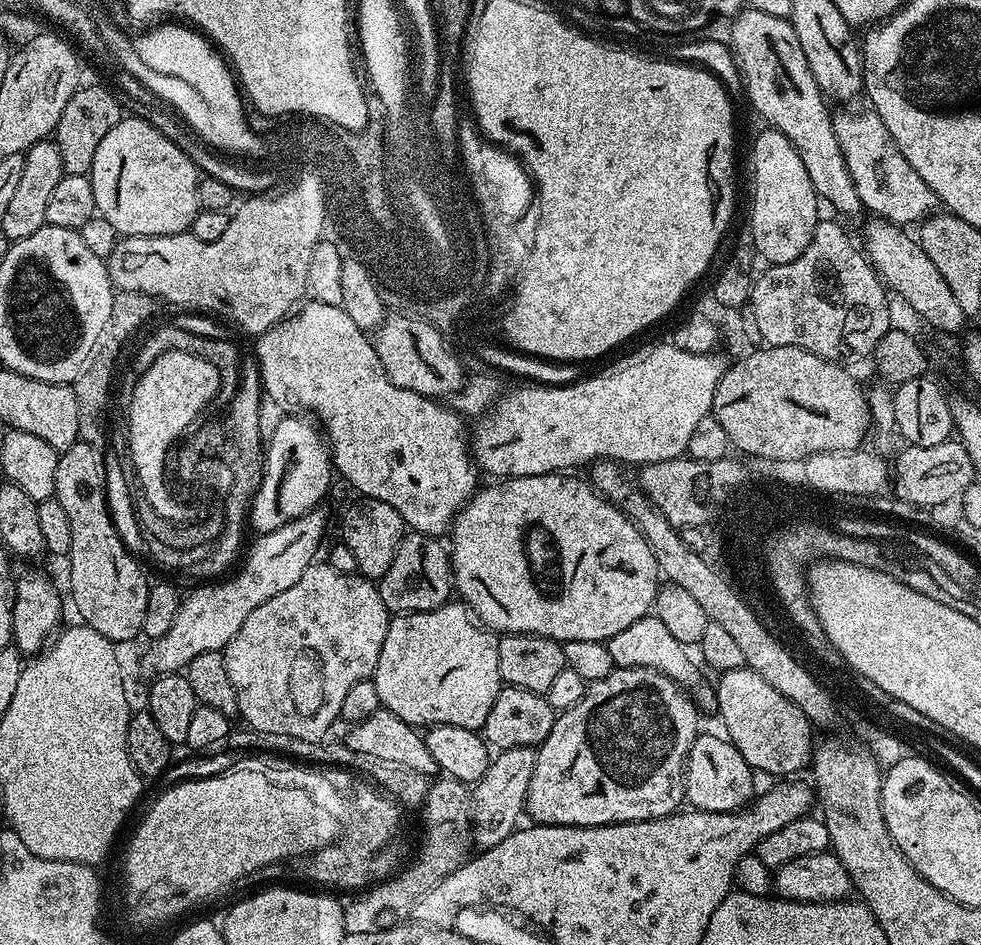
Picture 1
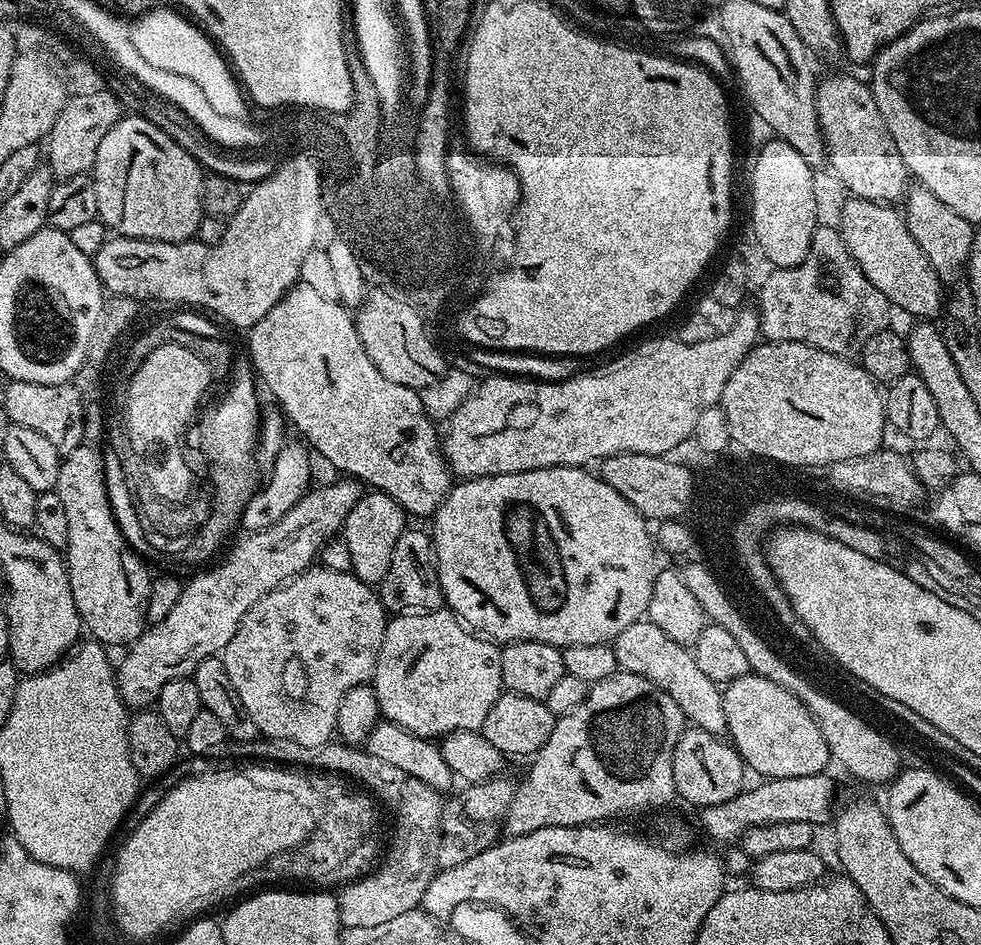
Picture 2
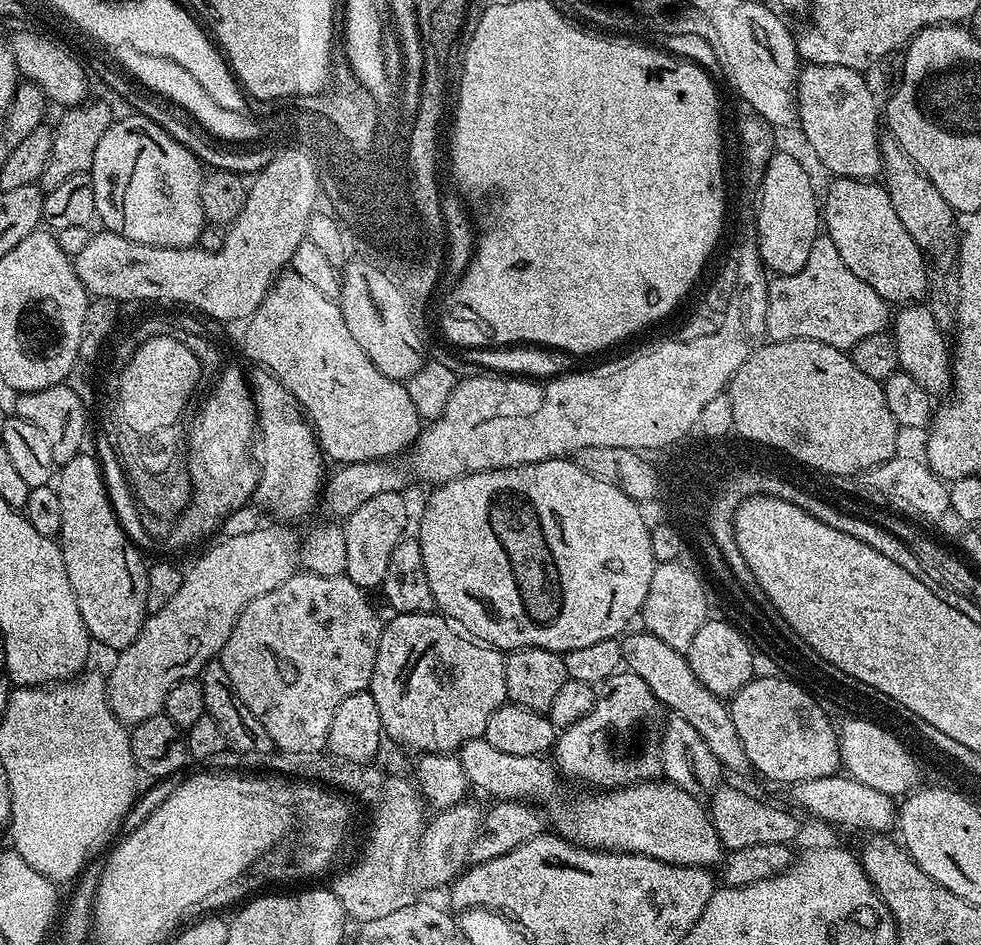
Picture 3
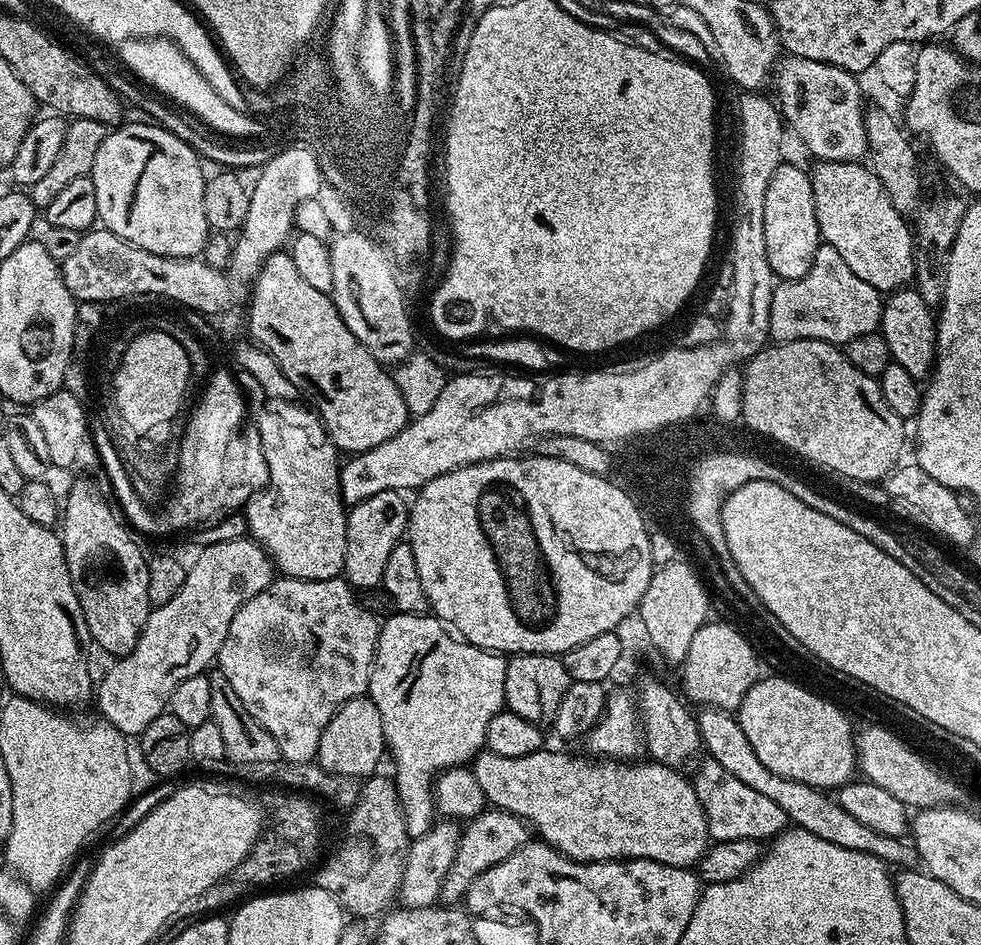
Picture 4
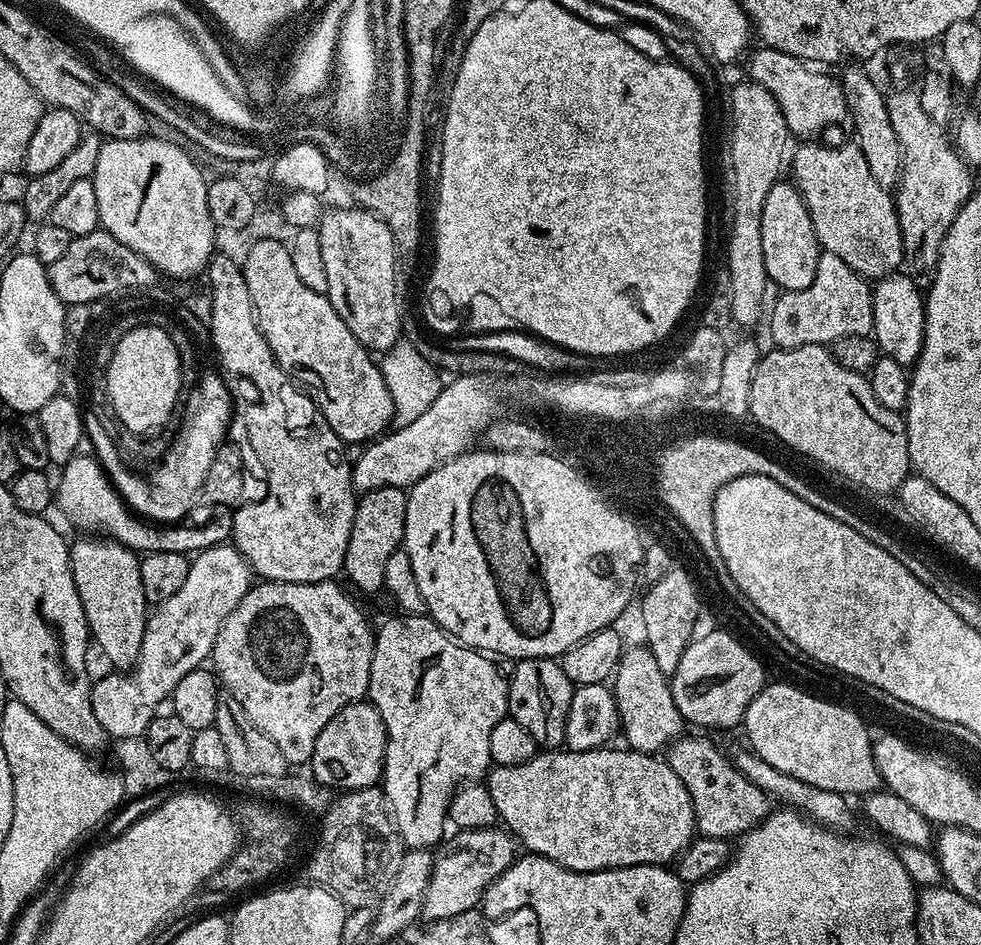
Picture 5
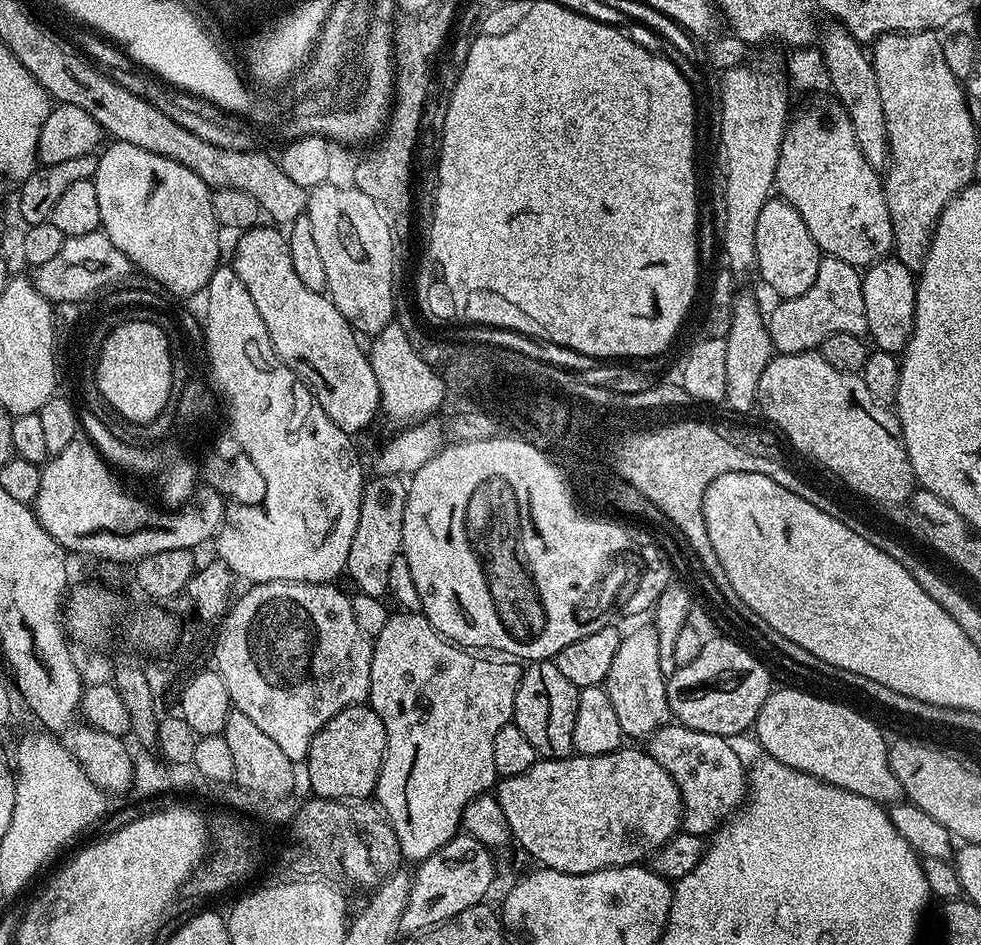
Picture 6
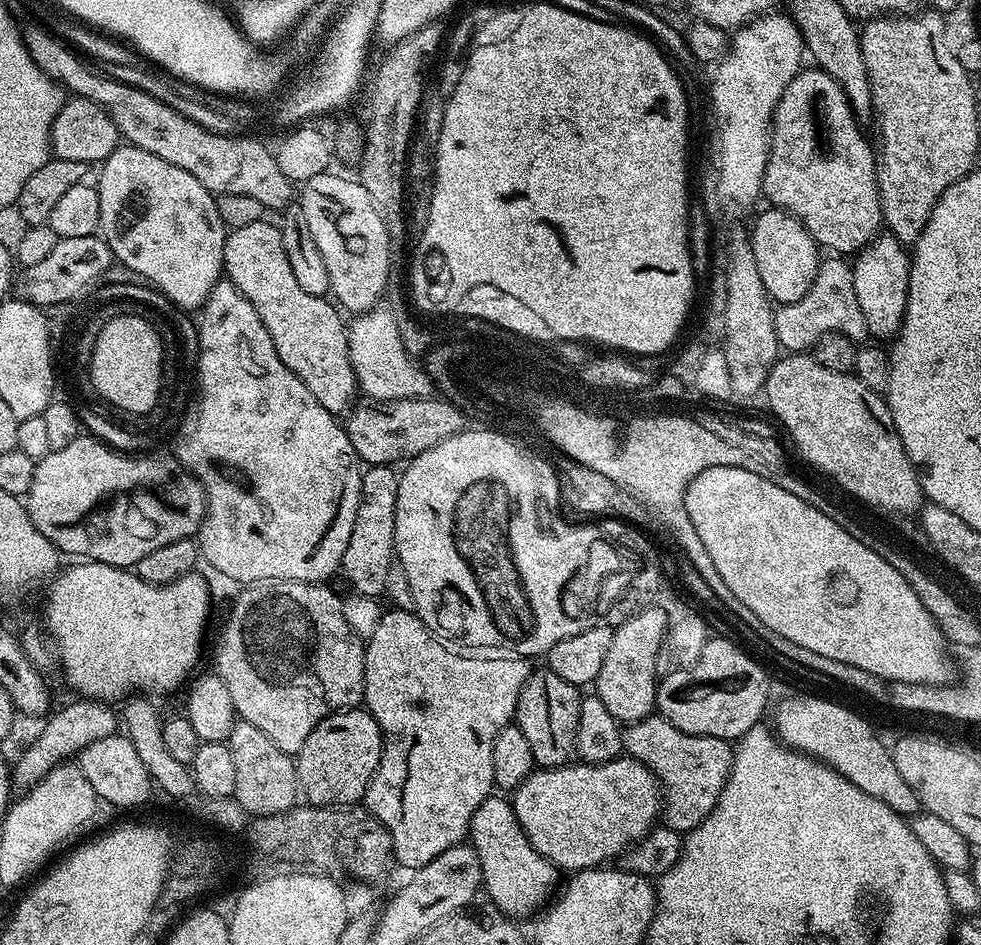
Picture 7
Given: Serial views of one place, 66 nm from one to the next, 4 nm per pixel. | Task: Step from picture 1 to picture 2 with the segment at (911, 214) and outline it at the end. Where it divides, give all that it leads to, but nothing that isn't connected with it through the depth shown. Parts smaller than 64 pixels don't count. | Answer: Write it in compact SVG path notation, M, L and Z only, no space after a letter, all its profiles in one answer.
M840 74L826 80L820 80L816 87L816 100L815 100L816 113L818 114L818 120L820 122L820 132L824 136L824 151L826 153L827 167L832 167L832 172L838 179L844 183L844 188L853 197L859 200L872 200L876 204L886 204L889 206L895 205L897 202L903 201L909 187L910 177L908 174L908 168L902 162L902 154L898 154L898 146L894 146L894 138L890 138L890 130L886 130L886 122L882 118L882 114L878 111L876 101L872 94L871 87L864 81L864 83L858 80L854 76L848 74Z

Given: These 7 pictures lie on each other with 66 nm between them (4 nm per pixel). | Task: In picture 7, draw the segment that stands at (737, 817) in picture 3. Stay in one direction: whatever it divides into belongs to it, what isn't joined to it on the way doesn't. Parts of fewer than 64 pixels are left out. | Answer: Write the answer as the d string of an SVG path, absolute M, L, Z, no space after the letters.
M653 714L623 729L624 752L639 760L662 789L662 820L667 827L687 834L714 810L732 769L733 745L722 738L686 734L665 716Z

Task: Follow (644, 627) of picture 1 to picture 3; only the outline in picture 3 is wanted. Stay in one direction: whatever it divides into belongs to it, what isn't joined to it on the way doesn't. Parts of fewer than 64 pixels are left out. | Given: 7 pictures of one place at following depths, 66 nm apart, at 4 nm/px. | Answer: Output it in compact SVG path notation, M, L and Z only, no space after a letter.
M629 631L623 637L620 646L624 655L623 667L627 671L638 674L638 678L642 678L646 686L650 686L652 693L660 699L661 705L669 713L690 722L690 726L694 726L694 730L702 734L706 746L710 746L710 754L718 758L721 769L728 771L729 768L732 772L749 771L746 746L742 746L742 738L738 738L738 730L734 730L734 718L729 705L721 697L706 690L706 686L702 686L698 678L694 678L694 670L690 670L685 653L679 652L673 646L668 646L650 631L639 631Z

